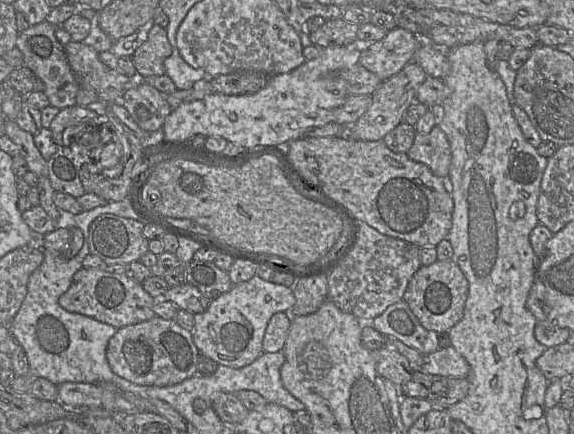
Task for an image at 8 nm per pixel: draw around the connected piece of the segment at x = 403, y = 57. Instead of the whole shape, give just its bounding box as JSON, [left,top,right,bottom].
[359,27,420,81]

